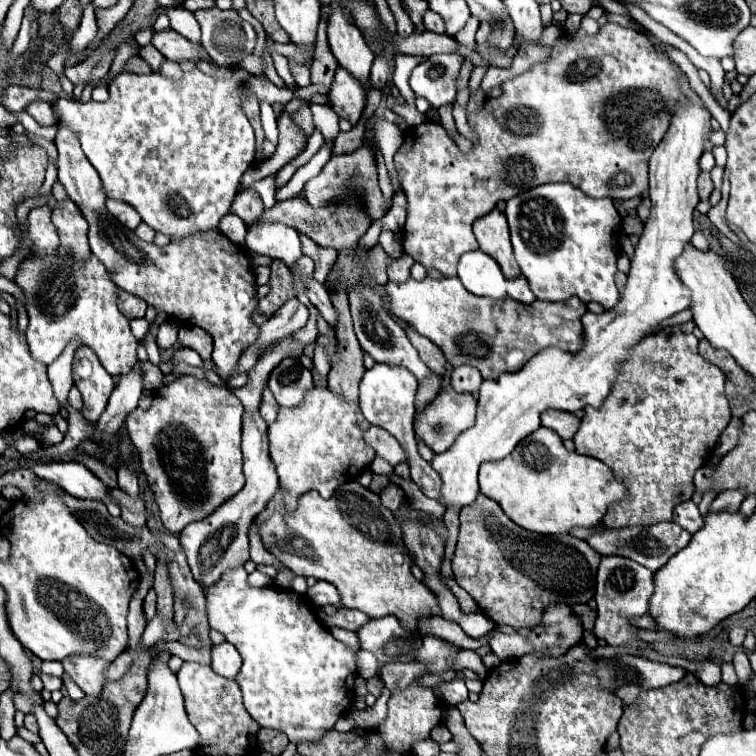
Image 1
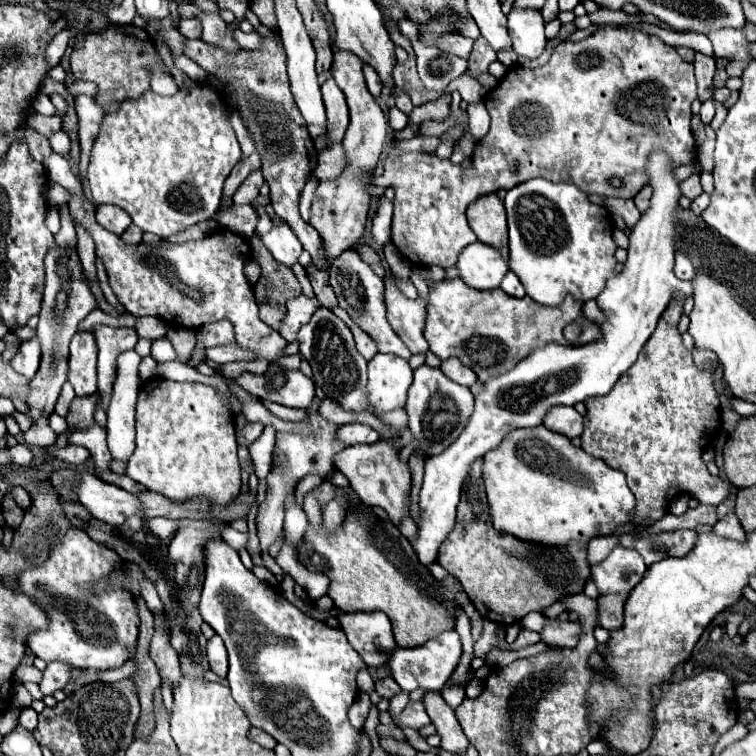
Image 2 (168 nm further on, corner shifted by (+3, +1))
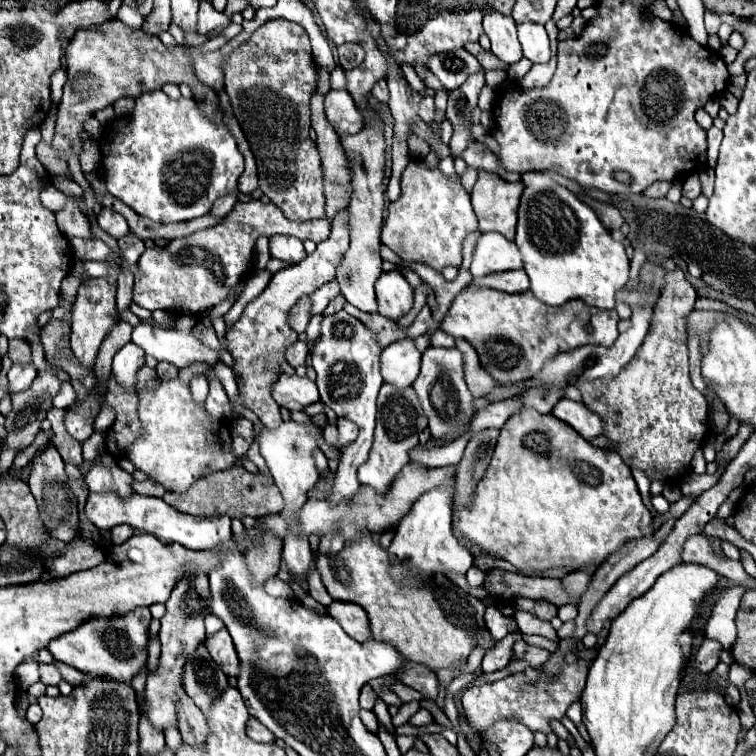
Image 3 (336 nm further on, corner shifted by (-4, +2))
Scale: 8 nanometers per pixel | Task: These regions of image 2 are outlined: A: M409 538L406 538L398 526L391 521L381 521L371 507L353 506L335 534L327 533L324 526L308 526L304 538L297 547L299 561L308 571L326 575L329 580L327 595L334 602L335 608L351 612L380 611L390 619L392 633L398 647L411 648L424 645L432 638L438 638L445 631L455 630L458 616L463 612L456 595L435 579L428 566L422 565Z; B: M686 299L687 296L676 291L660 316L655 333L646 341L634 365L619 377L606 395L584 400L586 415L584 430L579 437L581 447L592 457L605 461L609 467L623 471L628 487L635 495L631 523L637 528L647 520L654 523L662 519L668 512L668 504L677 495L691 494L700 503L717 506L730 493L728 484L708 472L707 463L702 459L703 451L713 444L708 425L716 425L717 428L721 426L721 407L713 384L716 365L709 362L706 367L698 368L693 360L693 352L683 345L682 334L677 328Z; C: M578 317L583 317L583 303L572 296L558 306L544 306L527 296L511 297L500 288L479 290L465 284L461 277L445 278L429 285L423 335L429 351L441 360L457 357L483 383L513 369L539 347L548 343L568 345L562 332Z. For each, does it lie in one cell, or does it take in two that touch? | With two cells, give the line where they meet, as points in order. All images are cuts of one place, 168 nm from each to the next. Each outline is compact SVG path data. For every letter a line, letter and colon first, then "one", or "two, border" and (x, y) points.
A: one
B: one
C: one

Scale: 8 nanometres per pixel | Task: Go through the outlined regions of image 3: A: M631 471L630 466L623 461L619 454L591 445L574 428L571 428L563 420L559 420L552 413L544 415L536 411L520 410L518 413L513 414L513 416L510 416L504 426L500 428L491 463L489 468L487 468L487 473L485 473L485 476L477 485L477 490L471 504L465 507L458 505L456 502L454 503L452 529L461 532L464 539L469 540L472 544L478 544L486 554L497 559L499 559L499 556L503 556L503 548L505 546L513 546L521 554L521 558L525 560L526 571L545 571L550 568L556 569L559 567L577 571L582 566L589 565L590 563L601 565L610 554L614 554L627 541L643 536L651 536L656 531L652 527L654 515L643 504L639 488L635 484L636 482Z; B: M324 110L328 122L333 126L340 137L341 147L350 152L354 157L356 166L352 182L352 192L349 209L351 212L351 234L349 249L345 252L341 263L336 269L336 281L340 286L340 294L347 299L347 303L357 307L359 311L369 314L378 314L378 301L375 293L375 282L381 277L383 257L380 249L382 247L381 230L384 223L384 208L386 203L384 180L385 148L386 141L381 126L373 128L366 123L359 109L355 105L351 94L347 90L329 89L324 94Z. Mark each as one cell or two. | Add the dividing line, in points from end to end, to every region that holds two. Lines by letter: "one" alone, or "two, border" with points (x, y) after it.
A: one
B: two, border (366, 123), (357, 133), (349, 133), (340, 137)

